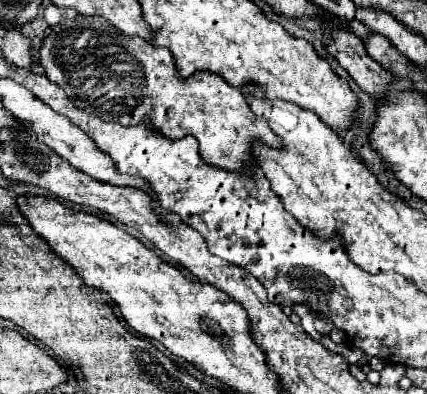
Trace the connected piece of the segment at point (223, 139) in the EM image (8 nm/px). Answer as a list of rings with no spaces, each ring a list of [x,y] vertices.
[[[57,25],[49,29],[39,47],[39,63],[45,75],[67,93],[77,109],[119,125],[139,125],[143,117],[149,117],[151,125],[169,139],[195,135],[199,141],[199,155],[215,167],[241,171],[243,163],[251,159],[249,145],[255,139],[261,139],[271,147],[281,147],[281,139],[269,129],[269,125],[255,125],[257,115],[237,87],[227,85],[223,77],[209,71],[195,71],[191,77],[181,77],[171,51],[147,43],[143,37],[129,37],[121,31],[89,31],[83,27],[67,29]]]

